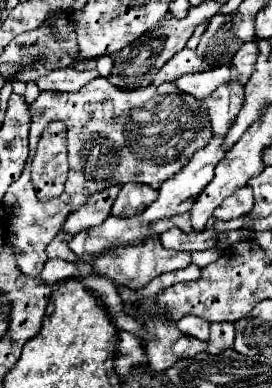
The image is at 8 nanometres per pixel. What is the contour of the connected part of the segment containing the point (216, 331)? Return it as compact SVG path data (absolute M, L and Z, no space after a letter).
M211 323L211 337L207 341L209 353L217 355L229 347L233 347L235 339L235 325L233 323Z

